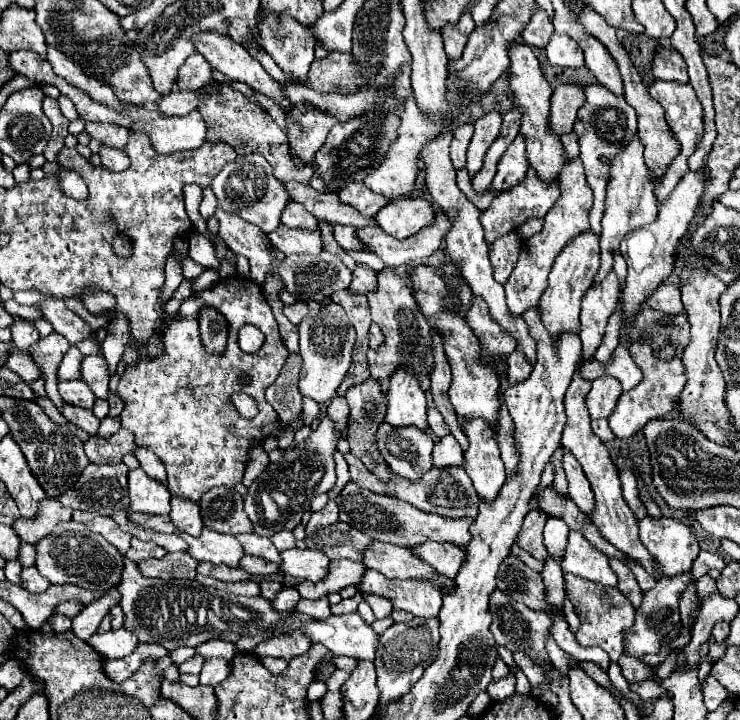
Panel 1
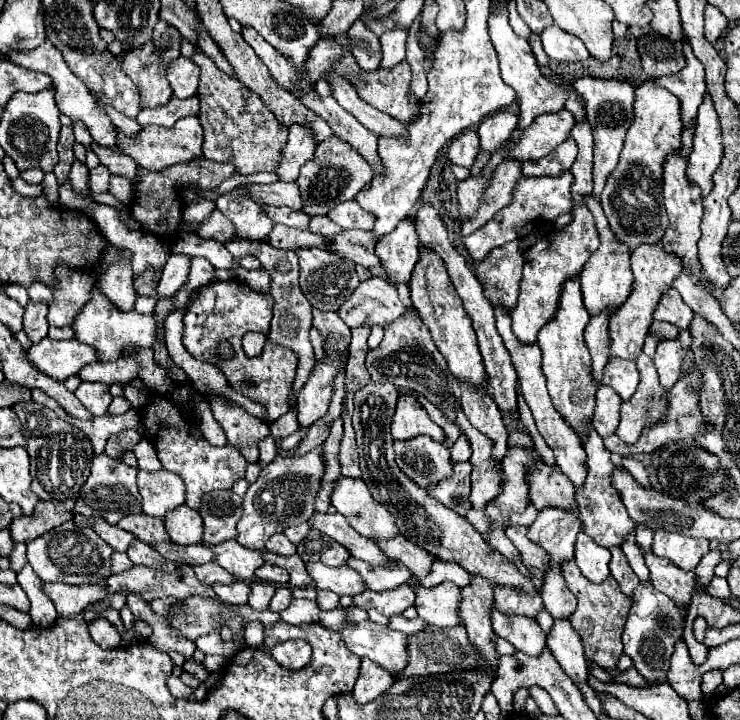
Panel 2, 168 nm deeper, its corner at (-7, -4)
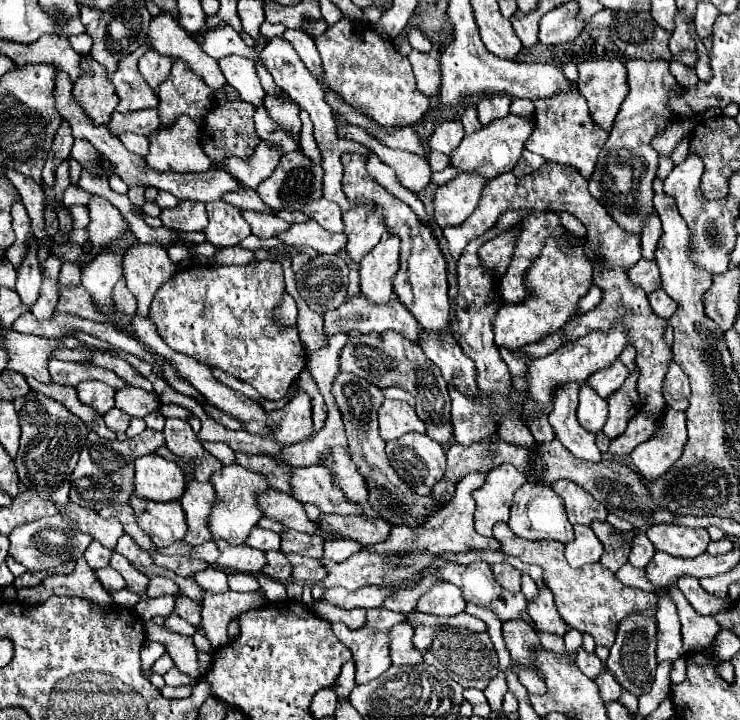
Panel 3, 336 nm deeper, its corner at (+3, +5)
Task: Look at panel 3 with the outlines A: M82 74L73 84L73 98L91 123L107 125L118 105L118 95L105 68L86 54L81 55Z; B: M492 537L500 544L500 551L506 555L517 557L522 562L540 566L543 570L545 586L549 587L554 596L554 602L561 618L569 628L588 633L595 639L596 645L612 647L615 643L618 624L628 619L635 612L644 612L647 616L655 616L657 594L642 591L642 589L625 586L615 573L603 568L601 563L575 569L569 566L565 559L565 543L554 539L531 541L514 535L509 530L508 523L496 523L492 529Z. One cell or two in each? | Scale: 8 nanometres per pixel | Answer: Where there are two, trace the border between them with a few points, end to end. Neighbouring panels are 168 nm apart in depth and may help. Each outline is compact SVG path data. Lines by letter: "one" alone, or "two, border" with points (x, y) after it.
A: one
B: one

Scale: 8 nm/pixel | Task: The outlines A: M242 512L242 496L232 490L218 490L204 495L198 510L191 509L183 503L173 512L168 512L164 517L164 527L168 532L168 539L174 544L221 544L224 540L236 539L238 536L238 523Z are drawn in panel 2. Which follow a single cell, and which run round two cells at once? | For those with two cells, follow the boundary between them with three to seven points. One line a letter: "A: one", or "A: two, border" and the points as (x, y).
A: two, border (198, 510), (203, 524), (202, 542)

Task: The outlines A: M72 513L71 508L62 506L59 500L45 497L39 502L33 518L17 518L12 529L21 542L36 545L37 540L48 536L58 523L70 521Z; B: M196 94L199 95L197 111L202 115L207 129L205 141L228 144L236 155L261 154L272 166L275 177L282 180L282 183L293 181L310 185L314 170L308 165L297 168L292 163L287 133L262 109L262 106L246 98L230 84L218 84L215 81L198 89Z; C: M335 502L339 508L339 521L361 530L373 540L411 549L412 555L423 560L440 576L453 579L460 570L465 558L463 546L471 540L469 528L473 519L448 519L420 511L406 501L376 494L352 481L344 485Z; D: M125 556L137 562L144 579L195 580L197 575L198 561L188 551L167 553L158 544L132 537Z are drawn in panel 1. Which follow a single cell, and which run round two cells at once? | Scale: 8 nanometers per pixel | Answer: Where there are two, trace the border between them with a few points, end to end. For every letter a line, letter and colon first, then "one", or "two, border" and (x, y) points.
A: one
B: one
C: two, border (462, 547), (451, 542), (429, 540), (416, 543), (411, 549)
D: two, border (167, 553), (158, 558), (145, 558), (137, 562)

